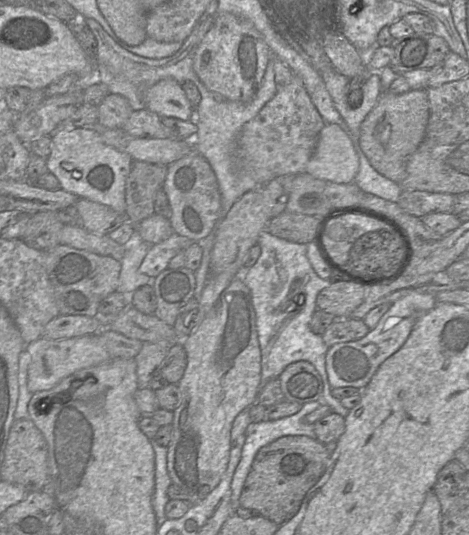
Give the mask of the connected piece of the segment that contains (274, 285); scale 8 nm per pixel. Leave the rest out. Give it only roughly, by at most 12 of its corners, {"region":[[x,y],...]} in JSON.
{"region":[[258,237],[242,271],[261,349],[259,392],[291,363],[308,361],[323,402],[331,392],[328,346],[310,329],[322,279],[308,244]]}

